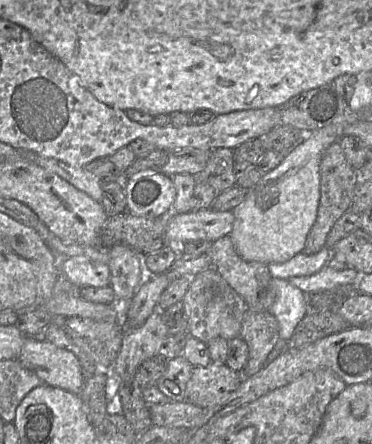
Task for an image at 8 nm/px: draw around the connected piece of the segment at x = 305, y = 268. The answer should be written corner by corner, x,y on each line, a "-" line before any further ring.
324,247
315,254
298,253
284,263
270,263
267,266
272,279
289,280
292,277
310,276
317,273
331,258
331,249

